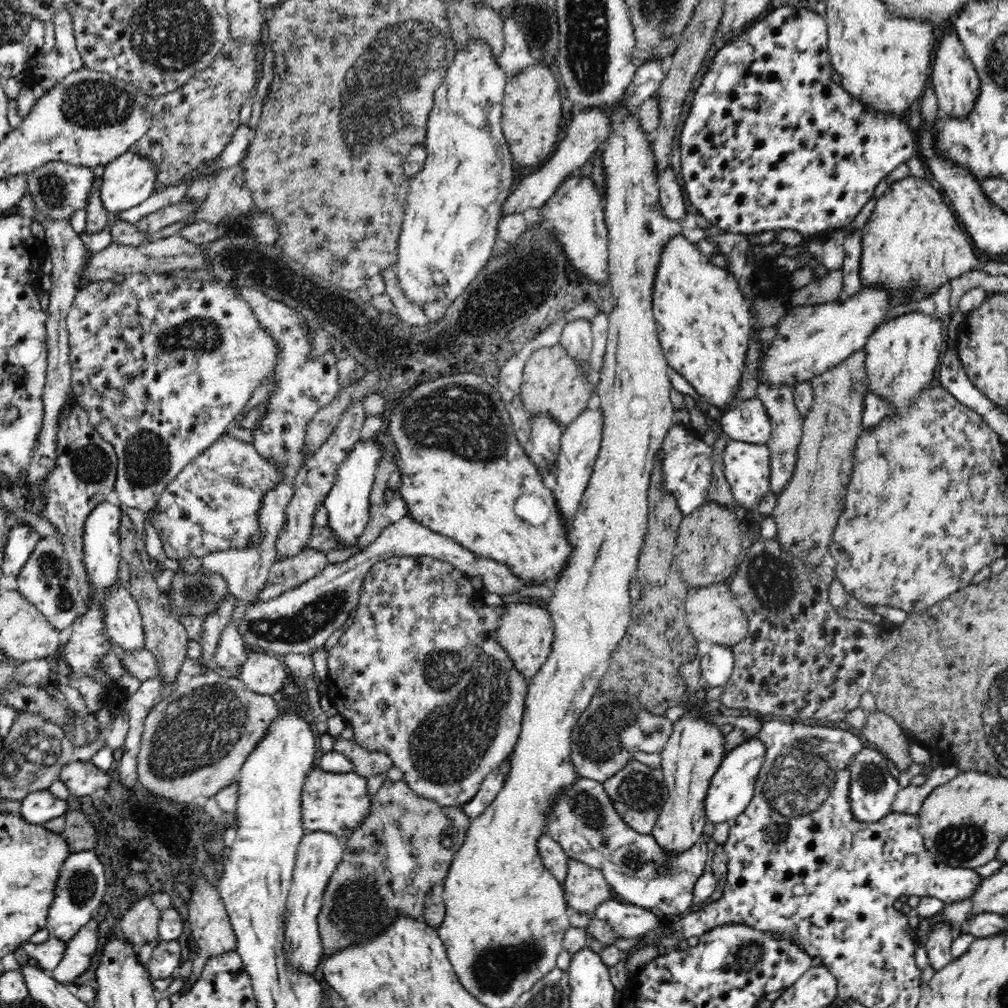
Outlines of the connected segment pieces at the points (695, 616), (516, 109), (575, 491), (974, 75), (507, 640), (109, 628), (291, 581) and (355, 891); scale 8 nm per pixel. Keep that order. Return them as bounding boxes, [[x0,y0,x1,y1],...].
[[684,583,749,648],[502,64,563,166],[552,406,603,522],[929,31,981,121],[497,603,554,680],[103,583,145,651],[256,547,327,602],[318,778,471,957]]

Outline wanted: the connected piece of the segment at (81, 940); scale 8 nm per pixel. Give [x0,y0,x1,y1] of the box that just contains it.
[50,922,99,988]

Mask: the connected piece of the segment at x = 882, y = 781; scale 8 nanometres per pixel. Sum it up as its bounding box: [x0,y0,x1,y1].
[848,747,901,823]

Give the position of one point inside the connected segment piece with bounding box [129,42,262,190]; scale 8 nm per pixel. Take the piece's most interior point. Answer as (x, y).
(192, 125)

